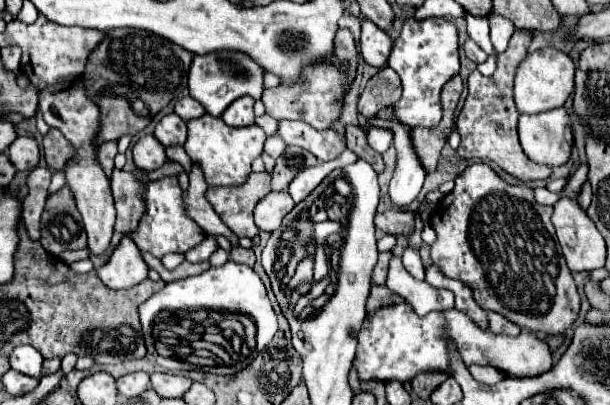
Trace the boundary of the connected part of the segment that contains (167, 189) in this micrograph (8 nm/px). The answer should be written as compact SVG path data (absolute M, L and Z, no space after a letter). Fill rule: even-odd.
M136 169L132 173L136 175L136 179L142 185L142 199L144 199L144 215L142 215L138 227L130 233L134 243L142 251L152 253L158 259L162 259L166 253L186 253L192 247L196 247L206 235L196 225L196 221L186 215L186 207L184 207L182 189L178 185L178 179L174 175L170 175L170 177L162 177L162 179L152 181L152 179L148 179L146 171Z

